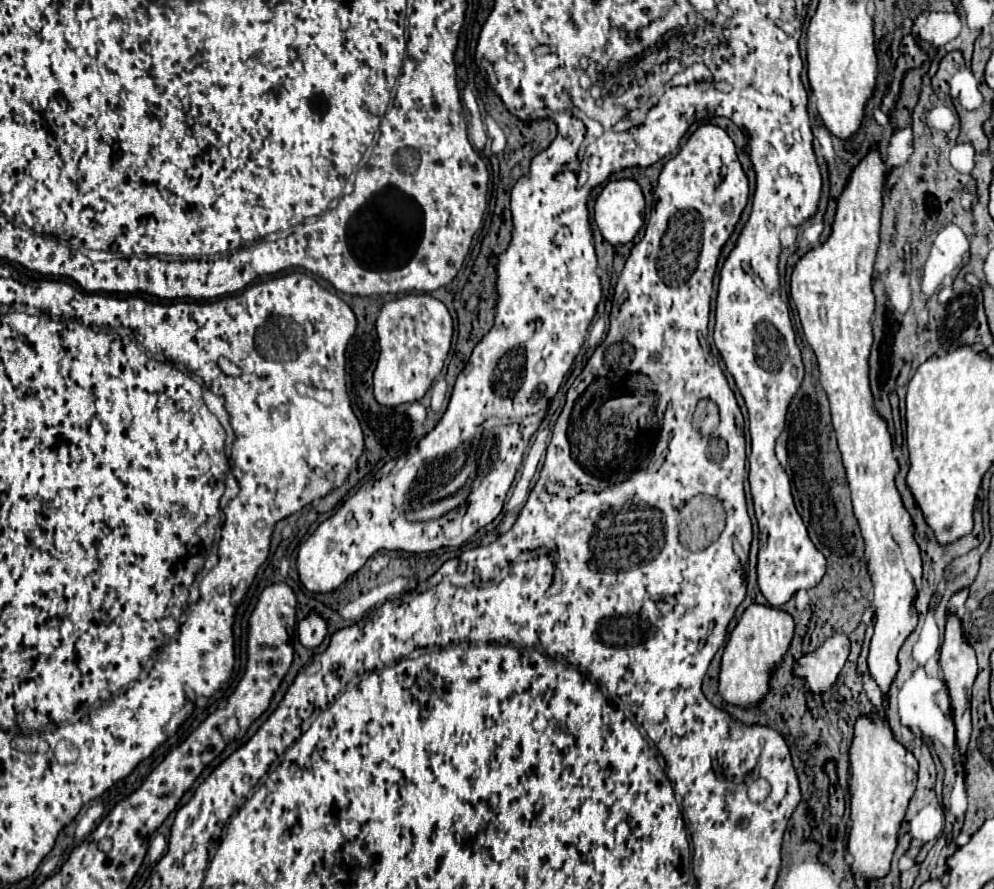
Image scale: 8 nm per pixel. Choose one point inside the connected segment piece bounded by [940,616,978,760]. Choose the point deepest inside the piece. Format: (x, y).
(958, 667)

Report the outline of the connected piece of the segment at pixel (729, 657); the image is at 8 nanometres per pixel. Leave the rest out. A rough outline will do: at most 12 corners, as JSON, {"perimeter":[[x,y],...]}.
{"perimeter":[[748,606],[724,648],[720,696],[758,706],[790,648],[788,612]]}

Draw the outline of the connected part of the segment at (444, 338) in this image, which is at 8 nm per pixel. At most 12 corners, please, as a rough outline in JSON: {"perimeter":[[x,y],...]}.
{"perimeter":[[430,294],[376,320],[374,398],[420,400],[440,374],[452,316]]}

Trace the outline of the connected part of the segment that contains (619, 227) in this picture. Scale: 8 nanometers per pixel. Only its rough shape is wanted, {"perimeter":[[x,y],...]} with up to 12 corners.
{"perimeter":[[634,180],[608,182],[594,220],[612,246],[632,242],[644,224]]}

